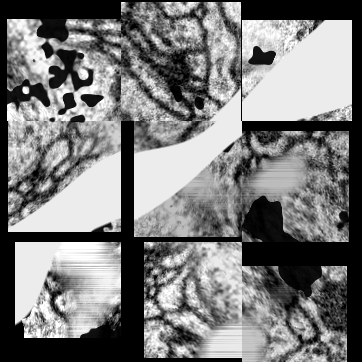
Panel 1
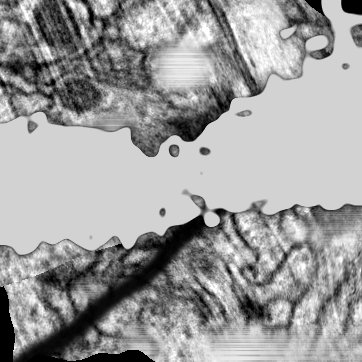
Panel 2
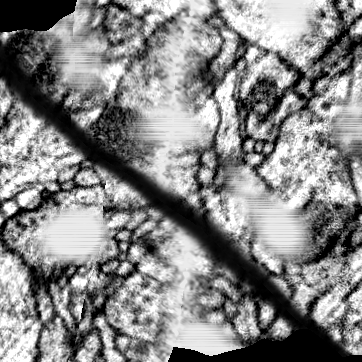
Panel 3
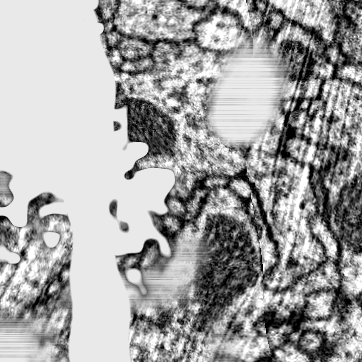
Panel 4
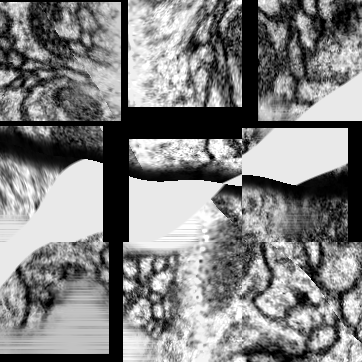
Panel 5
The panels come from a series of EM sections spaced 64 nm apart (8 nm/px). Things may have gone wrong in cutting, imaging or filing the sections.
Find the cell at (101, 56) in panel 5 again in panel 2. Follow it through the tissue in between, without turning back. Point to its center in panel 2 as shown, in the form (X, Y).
(138, 75)

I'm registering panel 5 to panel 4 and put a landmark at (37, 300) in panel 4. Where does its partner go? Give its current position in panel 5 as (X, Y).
(84, 276)

